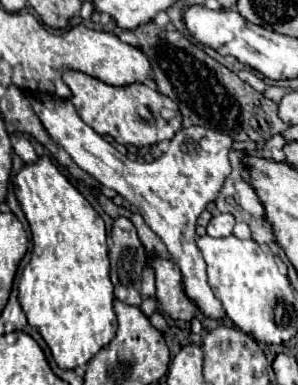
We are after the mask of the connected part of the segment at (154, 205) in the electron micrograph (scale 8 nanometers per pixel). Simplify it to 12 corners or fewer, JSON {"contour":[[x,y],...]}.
{"contour":[[71,100],[33,108],[81,170],[139,208],[199,312],[223,318],[195,244],[233,138],[181,128],[133,162]]}

